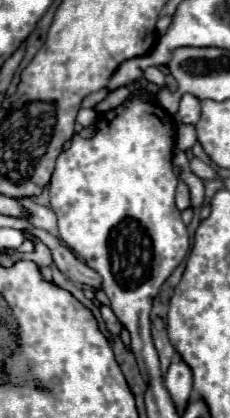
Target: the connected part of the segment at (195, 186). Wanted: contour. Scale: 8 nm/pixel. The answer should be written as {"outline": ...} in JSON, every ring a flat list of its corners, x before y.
{"outline":[[184,170,180,176,188,186,190,186,190,194,192,194,192,208,200,208,204,202,204,184,198,176,194,176,190,170]]}

